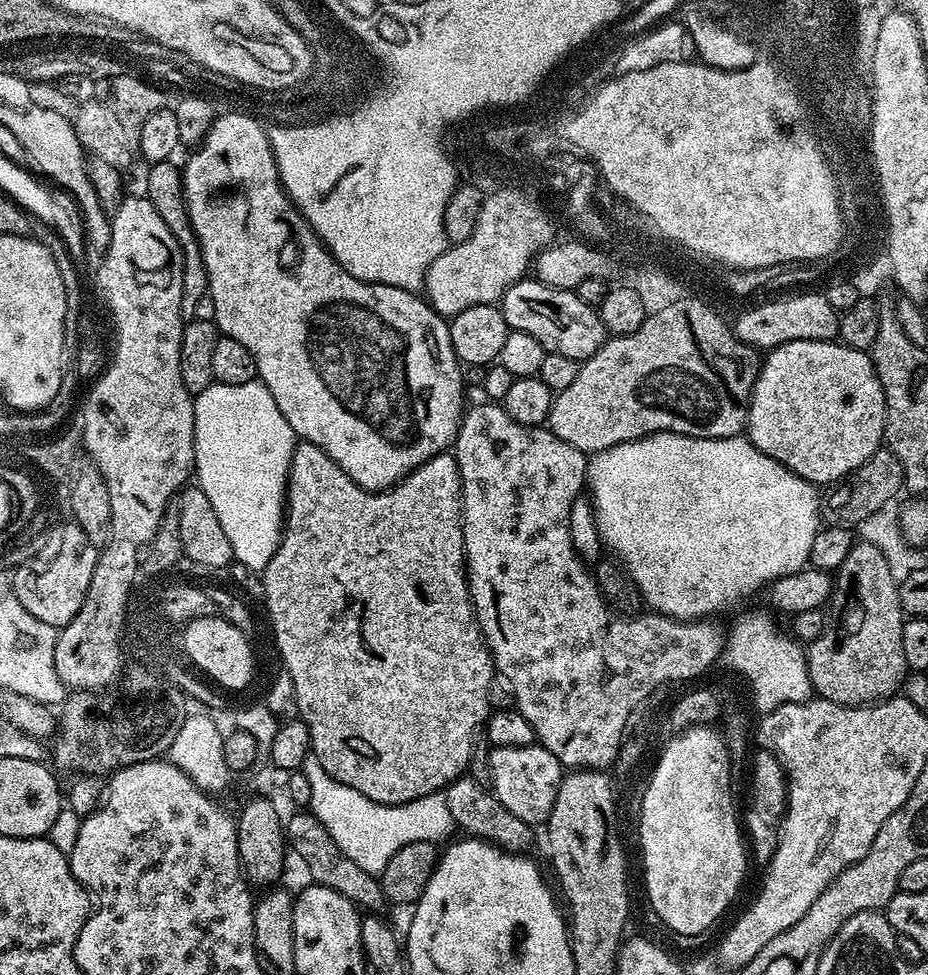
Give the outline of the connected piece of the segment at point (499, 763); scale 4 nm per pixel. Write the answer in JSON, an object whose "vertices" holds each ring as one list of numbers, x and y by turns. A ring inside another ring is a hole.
{"vertices":[[536,742,526,746,492,748,488,752,490,787,496,793,498,802,502,802,502,806,506,806,514,818,522,818,522,822,533,826,543,825,554,806,554,798,562,779,560,767,562,761,554,758,550,750,540,747]]}

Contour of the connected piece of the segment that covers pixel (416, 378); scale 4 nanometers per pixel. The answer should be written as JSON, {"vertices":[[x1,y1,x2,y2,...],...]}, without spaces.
{"vertices":[[228,110,217,115,215,122,210,126,210,130,204,135,204,139,200,141,199,145,191,149,192,152,188,156,188,161,182,164,182,175,184,178,184,201,188,207,188,217,190,218,190,226,196,235,196,241,200,247,200,252,204,256,204,265,206,266,206,274,208,275,208,294,213,296,214,310,216,311,216,319,214,321,217,329,223,335,234,338,238,342,242,342,242,346,246,346,246,350,250,350,250,354,256,363,256,375,261,383,269,388,270,394,274,396,274,401,278,404,278,408,282,414,285,415,286,421,290,424,296,432,297,437,305,444,313,444,318,446,330,458,334,458,334,462,338,462,338,466,342,466,342,470,352,479,358,486,362,486,368,492,383,492,385,488,390,488,394,484,399,484,408,473,413,472,418,465,425,464,431,456,439,456,445,451,444,448,453,443,456,438,456,432,460,428,460,421,466,411,466,403,464,404,464,390,466,391,466,383,464,380,464,373,462,365,456,359,456,351,452,349,452,339,448,333,449,321,443,316,434,311,432,305,428,303,427,299,421,298,415,292,407,292,401,288,394,286,386,286,385,284,367,284,358,278,350,275,343,266,341,266,332,255,328,253,328,248,320,240,320,235,313,230,308,219,305,218,292,202,292,197,284,191,284,184,280,180,280,167,277,164,276,153,274,151,274,144,268,141,268,136,264,133,265,125,261,123,255,116,248,115,247,112,238,112,235,110]]}

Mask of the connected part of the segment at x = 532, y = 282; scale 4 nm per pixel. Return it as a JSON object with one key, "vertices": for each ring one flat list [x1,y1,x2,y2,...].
{"vertices":[[535,278,520,280,504,291,502,311,511,331,525,332,530,334,530,338,538,338,545,352,566,354,566,358,583,362,606,342,604,324,597,309,582,302,575,291,551,288]]}

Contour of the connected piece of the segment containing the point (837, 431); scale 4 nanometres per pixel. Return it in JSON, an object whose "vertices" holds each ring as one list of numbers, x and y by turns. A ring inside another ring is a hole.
{"vertices":[[795,340,778,345,765,356,768,357,759,365,756,385,752,387,752,400,748,403,746,425,746,438,758,451,782,462,782,466,786,466,804,480,809,480,811,484,832,486,843,480,845,476,849,476,854,470,858,470,858,466,866,463,880,449,884,440,884,387,880,385,876,367,872,365,872,357,867,351,854,349,836,340]]}

